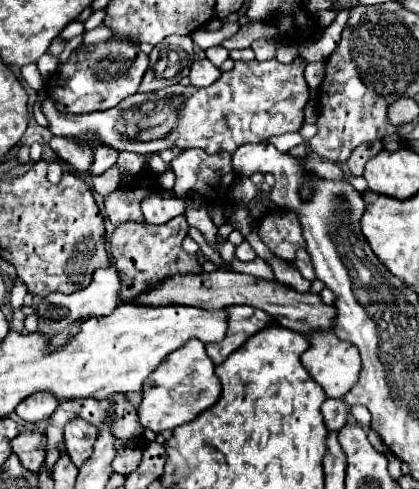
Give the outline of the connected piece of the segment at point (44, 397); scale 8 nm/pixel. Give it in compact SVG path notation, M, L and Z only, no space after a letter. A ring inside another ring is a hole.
M35 392L17 406L17 414L27 422L39 422L43 418L49 418L55 412L57 404L59 400L51 392Z

